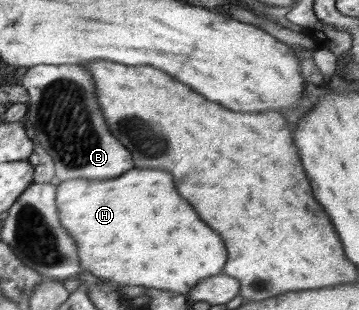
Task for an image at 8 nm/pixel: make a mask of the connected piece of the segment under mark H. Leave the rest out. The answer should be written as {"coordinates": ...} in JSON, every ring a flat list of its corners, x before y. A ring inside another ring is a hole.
{"coordinates":[[131,169,121,177,107,181,73,179,61,181,56,187,55,204,61,226,77,242,77,256,85,270,98,278,123,275,125,285,145,285,187,294,197,281,221,273,227,263,227,249,223,239,211,231,197,215,197,211,179,197,173,175,163,169]]}

